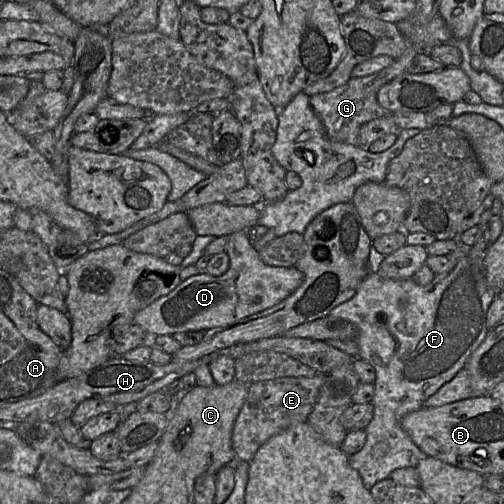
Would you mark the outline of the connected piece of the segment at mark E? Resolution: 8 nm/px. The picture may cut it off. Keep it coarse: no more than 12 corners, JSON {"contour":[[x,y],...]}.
{"contour":[[326,374],[249,384],[232,431],[250,462],[307,422]]}

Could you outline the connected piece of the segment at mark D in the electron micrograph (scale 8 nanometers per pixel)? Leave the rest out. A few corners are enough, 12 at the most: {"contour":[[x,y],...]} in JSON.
{"contour":[[246,230],[229,268],[188,277],[136,312],[150,337],[229,326],[303,281],[265,264]]}

